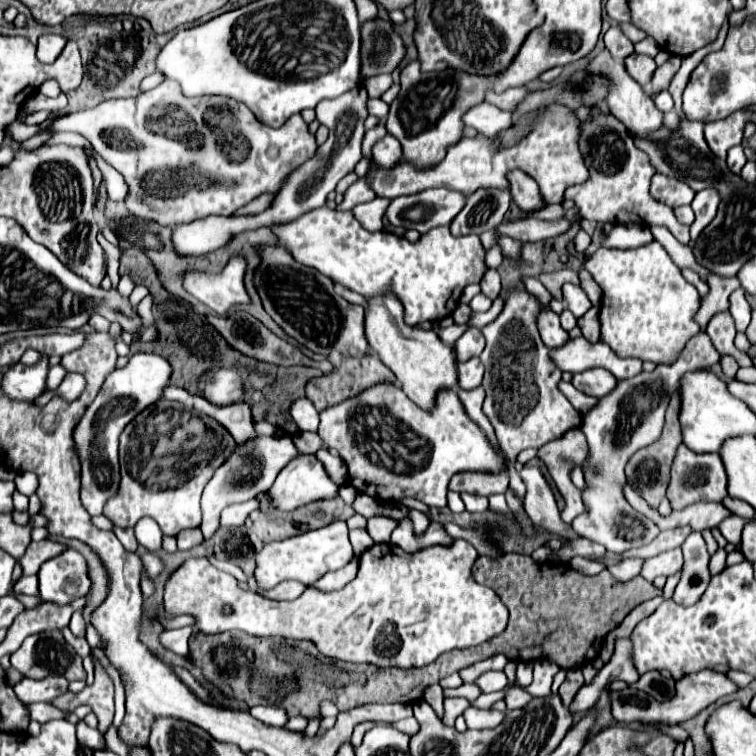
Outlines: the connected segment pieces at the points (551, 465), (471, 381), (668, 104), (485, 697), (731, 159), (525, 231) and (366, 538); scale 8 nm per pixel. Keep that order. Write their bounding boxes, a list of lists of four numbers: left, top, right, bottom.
[[537,428,587,524],[457,356,485,390],[655,90,673,112],[471,691,505,710],[727,146,747,174],[497,216,571,242],[349,528,374,556]]

